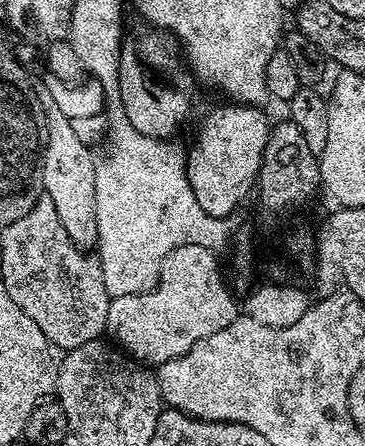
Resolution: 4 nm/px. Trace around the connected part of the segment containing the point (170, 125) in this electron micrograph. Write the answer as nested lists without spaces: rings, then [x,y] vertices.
[[[140,25],[133,32],[124,36],[117,70],[117,93],[120,110],[124,111],[129,124],[139,133],[151,135],[154,139],[173,137],[173,134],[193,115],[193,102],[197,99],[198,80],[189,70],[177,38],[167,31],[152,25]]]

